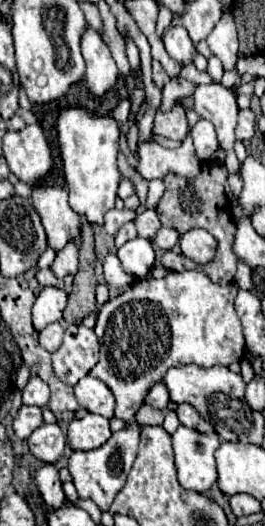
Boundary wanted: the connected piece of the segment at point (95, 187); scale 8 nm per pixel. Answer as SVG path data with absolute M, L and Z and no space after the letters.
M79 107L63 109L57 121L59 149L69 189L69 203L89 223L103 225L103 215L115 207L121 173L117 169L119 123L111 115L95 117Z

